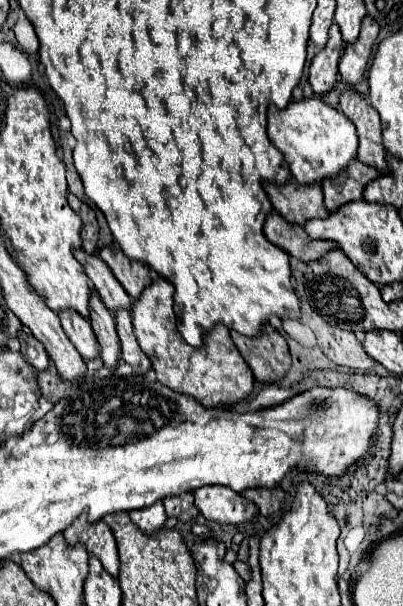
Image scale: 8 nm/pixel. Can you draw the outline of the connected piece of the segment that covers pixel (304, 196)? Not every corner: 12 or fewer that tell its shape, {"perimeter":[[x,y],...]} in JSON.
{"perimeter":[[263,181],[273,209],[303,225],[329,211],[321,185]]}

